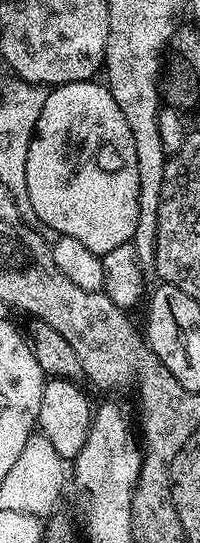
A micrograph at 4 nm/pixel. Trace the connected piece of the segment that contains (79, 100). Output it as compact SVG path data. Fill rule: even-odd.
M96 79L75 81L57 85L49 92L28 144L26 191L30 191L30 207L34 207L34 215L38 215L45 230L53 229L53 234L78 239L90 251L102 255L135 238L140 214L138 155L134 155L134 135L126 124L126 115L118 111L107 84Z

